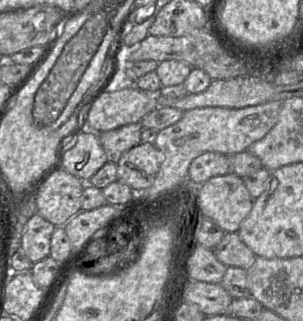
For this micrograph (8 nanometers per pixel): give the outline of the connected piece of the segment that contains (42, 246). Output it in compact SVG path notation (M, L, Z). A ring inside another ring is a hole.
M35 213L26 223L21 239L21 248L37 263L50 255L50 241L56 226Z

